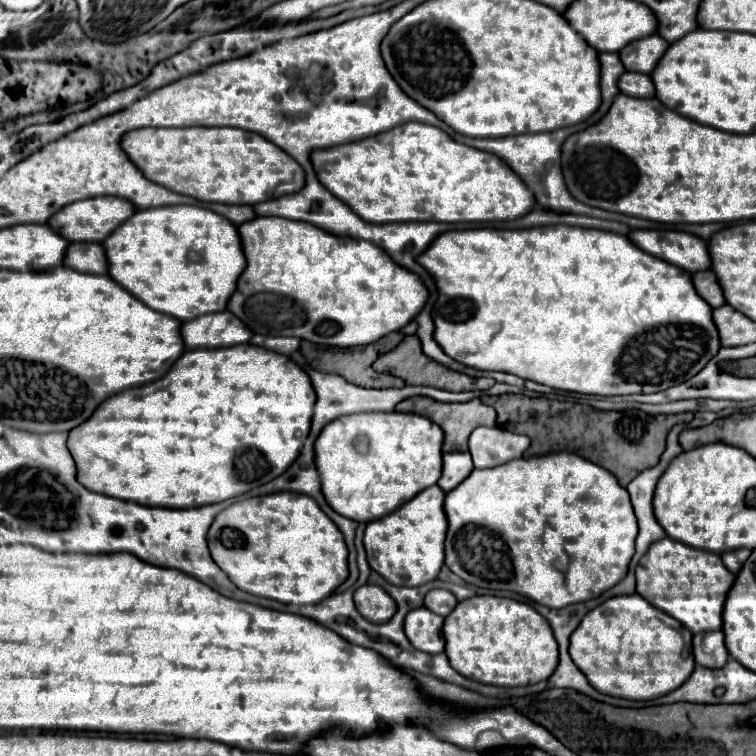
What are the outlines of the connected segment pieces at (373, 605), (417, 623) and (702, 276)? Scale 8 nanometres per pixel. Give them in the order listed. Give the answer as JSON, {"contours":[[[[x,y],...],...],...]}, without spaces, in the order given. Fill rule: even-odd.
{"contours":[[[[364,584],[360,590],[354,592],[354,602],[358,612],[374,622],[374,624],[382,624],[388,622],[394,614],[396,614],[396,602],[392,600],[392,596],[380,588],[380,586],[372,586],[372,584]]],[[[422,606],[408,612],[404,620],[404,632],[416,650],[428,654],[440,654],[444,652],[442,622],[444,618]]],[[[710,270],[694,272],[692,282],[694,282],[694,288],[696,288],[698,296],[704,298],[712,308],[718,308],[718,306],[724,304],[724,294],[720,290],[720,284],[718,284],[714,272],[710,272]]]]}

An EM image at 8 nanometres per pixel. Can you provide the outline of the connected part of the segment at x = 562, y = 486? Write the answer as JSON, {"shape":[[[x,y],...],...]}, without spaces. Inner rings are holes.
{"shape":[[[554,452],[554,454],[546,454],[546,456],[518,458],[518,460],[510,460],[508,464],[500,464],[496,468],[472,470],[472,476],[468,476],[468,480],[464,480],[464,484],[458,484],[452,492],[446,494],[444,510],[446,510],[446,518],[448,518],[448,532],[446,532],[446,542],[444,542],[446,566],[456,576],[460,576],[464,582],[478,586],[478,588],[508,590],[508,592],[522,594],[548,608],[564,608],[568,604],[576,604],[576,602],[584,602],[584,600],[600,596],[602,592],[606,592],[608,588],[612,588],[626,576],[630,558],[634,556],[634,540],[638,534],[638,522],[636,522],[626,488],[622,488],[618,484],[616,476],[610,474],[606,468],[602,468],[590,460],[584,460],[576,454],[570,454],[570,452]]]}

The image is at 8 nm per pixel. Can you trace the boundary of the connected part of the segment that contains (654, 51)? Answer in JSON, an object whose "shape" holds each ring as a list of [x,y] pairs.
{"shape":[[[656,34],[656,36],[646,36],[644,40],[636,40],[636,44],[628,44],[628,48],[622,48],[618,56],[626,70],[650,74],[660,56],[666,52],[666,48],[668,42]]]}

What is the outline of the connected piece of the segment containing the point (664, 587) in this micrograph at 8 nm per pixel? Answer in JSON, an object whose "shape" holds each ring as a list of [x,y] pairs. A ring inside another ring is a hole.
{"shape":[[[668,536],[656,540],[636,566],[636,592],[682,622],[692,634],[722,628],[722,608],[732,584],[734,574],[724,568],[718,554],[684,546]]]}

